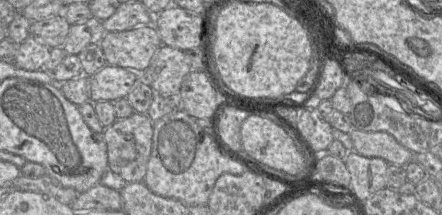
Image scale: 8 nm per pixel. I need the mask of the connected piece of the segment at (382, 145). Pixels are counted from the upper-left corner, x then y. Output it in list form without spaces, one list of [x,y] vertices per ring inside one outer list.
[[[354,129],[348,134],[353,142],[353,151],[364,157],[382,158],[389,164],[395,165],[406,165],[414,158],[412,151],[401,145],[387,132]]]

